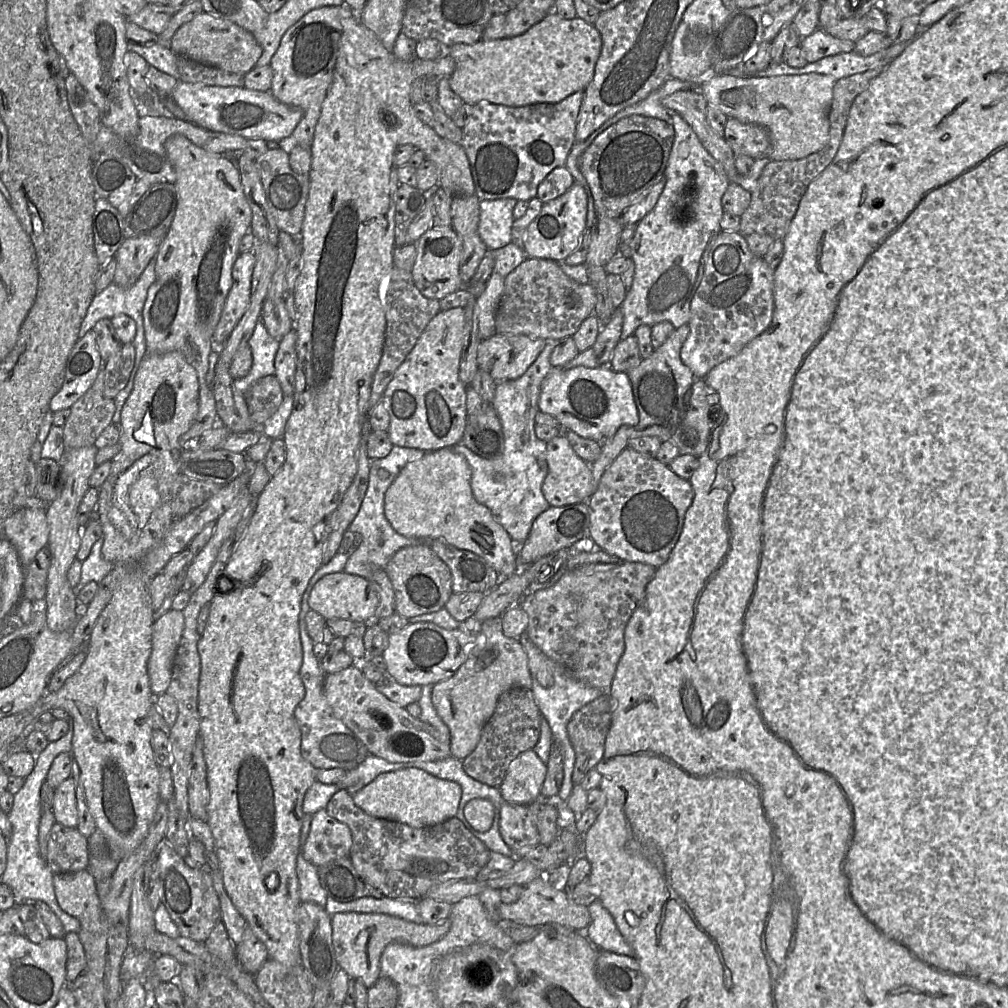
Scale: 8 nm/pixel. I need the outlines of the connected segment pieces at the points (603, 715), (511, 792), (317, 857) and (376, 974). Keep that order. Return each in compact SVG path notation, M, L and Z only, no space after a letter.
M603 693L598 698L575 711L567 723L568 739L575 753L575 762L572 773L572 783L580 784L585 775L596 767L601 761L605 740L611 723L612 700L608 693Z
M530 749L519 754L509 765L500 792L511 804L526 805L541 798L547 766Z
M321 809L312 816L309 834L300 852L305 860L320 867L332 860L349 857L352 842L349 827Z
M336 913L331 916L332 943L340 969L349 977L361 979L369 989L380 977L380 958L385 948L392 943L406 943L422 947L440 940L450 929L449 918L437 924L416 924L386 914Z

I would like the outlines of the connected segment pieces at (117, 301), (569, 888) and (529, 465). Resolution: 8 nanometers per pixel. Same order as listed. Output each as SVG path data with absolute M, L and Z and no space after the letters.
M154 257L151 259L137 282L129 288L122 288L113 282L100 293L96 293L81 324L79 337L84 336L90 330L93 330L93 327L99 320L103 318L112 319L115 315L118 314L126 314L136 323L136 336L133 341L133 345L135 347L135 363L127 385L117 394L114 399L116 410L112 418L112 423L120 422L123 405L133 390L135 378L141 366L141 362L148 354L143 324L143 307L146 301L148 289L156 279L155 265L156 259Z
M578 857L572 864L564 889L567 897L575 904L589 906L599 895L599 887L590 883L591 865L584 857Z
M556 339L545 340L542 352L524 374L496 384L492 405L501 422L504 437L503 454L497 459L488 460L481 458L462 443L452 446L452 450L463 455L471 468L470 485L474 498L491 511L508 533L515 545L516 556L536 517L550 507L542 493L542 484L548 473L547 442L540 440L534 431L541 384L552 368L550 356L558 343Z

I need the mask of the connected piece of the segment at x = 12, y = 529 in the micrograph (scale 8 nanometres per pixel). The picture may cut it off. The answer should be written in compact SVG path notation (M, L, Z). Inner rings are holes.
M46 507L16 509L5 522L3 536L10 541L22 565L27 568L37 553L48 546Z

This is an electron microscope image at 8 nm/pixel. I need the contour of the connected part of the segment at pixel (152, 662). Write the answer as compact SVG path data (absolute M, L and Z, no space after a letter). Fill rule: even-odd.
M169 609L154 622L147 668L150 688L155 697L165 693L170 684L183 629L184 615L179 610Z

